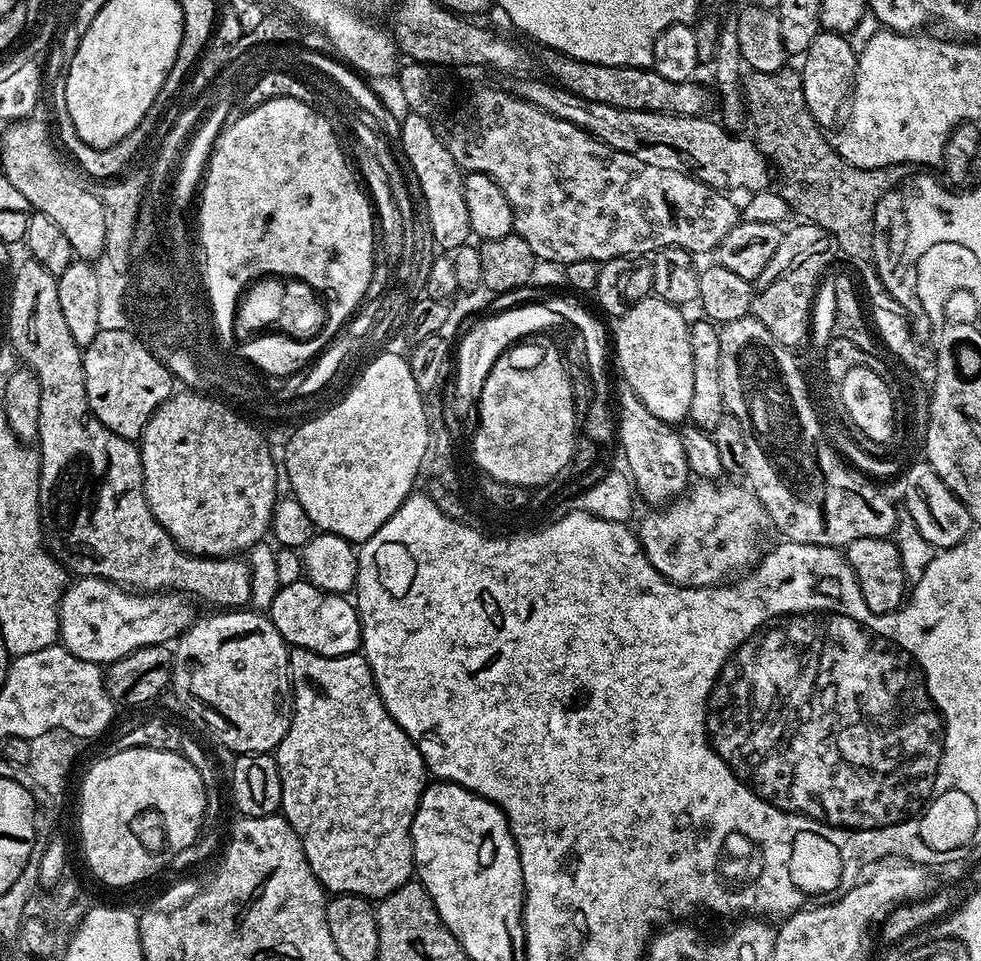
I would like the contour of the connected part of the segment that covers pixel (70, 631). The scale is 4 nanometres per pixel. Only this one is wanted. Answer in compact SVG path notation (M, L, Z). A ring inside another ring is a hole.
M81 576L69 583L60 600L60 642L78 659L107 666L142 646L171 645L179 640L197 619L198 613L192 609L192 604L193 601L189 597L179 592L169 590L145 594L139 590L129 590L114 584L111 580L99 580L96 576Z

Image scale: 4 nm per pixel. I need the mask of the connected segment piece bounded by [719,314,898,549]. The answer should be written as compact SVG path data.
M751 314L738 318L738 322L719 325L719 330L724 407L738 418L744 431L746 480L768 512L771 527L777 528L785 541L817 544L819 548L843 549L858 538L891 537L896 526L897 505L892 505L891 498L879 488L879 483L861 478L848 464L840 467L833 454L826 452L828 448L824 448L824 440L820 440L820 428L816 428L814 409L810 407L801 378L793 367L797 357L783 348L774 334Z

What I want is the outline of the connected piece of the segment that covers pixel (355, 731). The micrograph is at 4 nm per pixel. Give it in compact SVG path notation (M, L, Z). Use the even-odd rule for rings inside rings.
M292 648L288 653L288 670L290 673L290 719L282 742L274 749L278 774L282 782L280 812L298 834L302 842L302 850L310 862L310 870L329 893L365 896L370 901L379 902L413 879L412 823L414 814L418 810L418 802L430 780L428 765L424 763L418 746L406 734L406 730L402 730L402 726L398 726L398 722L394 722L394 718L386 710L380 692L376 688L376 679L370 670L368 659L363 654L323 656L305 648Z

